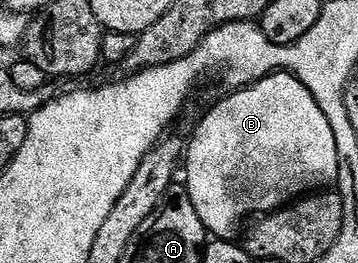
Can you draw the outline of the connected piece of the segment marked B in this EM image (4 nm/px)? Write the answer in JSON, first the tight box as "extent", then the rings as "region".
{"extent":[183,72,339,240],"region":[[[274,72],[253,86],[229,92],[201,118],[193,139],[188,139],[183,155],[183,189],[189,195],[199,220],[214,239],[229,240],[244,218],[264,216],[296,202],[298,198],[336,187],[339,176],[339,148],[335,148],[335,132],[323,116],[323,108],[315,104],[315,96],[294,74]]]}

